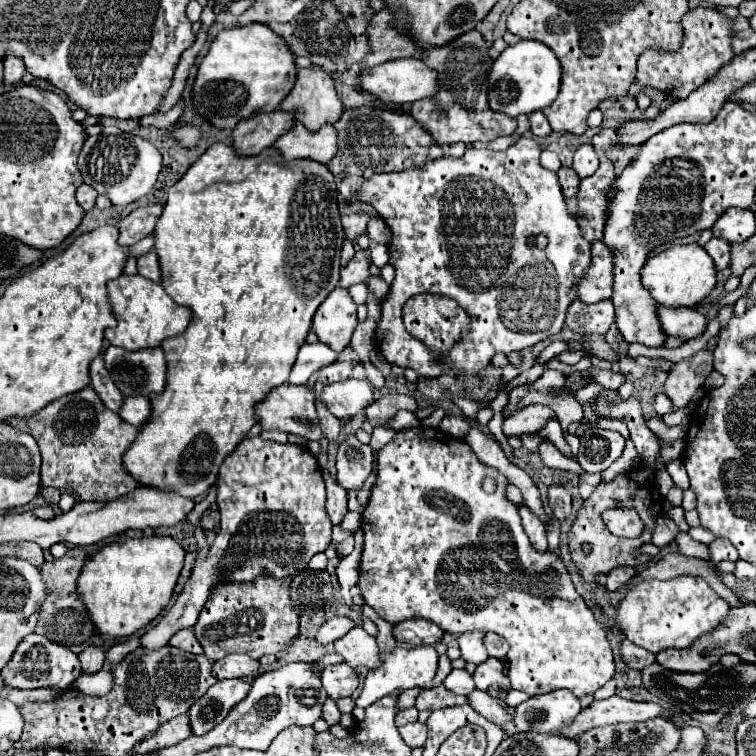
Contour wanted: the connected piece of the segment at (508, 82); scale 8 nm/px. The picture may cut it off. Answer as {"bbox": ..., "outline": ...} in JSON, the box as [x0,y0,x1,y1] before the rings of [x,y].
{"bbox":[488,40,560,118],"outline":[[[522,40],[516,46],[508,46],[490,68],[488,76],[488,104],[494,112],[516,118],[516,104],[536,104],[532,112],[552,104],[560,90],[560,62],[554,52],[534,40]]]}

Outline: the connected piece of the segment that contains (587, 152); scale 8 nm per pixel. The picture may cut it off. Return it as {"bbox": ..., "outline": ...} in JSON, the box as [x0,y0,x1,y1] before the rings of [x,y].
{"bbox":[572,144,600,180],"outline":[[[584,144],[584,146],[580,146],[580,148],[576,150],[572,168],[574,168],[574,172],[580,176],[580,180],[582,180],[582,178],[592,176],[592,174],[596,172],[598,164],[600,164],[600,160],[598,160],[594,148],[592,148],[590,144]]]}

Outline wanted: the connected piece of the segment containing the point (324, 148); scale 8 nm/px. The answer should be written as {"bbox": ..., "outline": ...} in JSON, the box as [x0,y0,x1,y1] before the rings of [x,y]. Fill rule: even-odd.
{"bbox":[274,124,338,164],"outline":[[[296,124],[284,136],[280,136],[280,140],[276,140],[274,148],[286,162],[304,158],[328,164],[328,160],[332,160],[338,152],[336,130],[332,126],[324,126],[320,132],[312,134],[302,124]]]}

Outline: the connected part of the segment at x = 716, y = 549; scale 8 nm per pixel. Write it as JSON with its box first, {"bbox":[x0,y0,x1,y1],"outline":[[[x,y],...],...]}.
{"bbox":[708,538,738,564],"outline":[[[716,538],[708,548],[710,548],[710,554],[712,554],[714,564],[718,564],[722,560],[732,560],[732,562],[738,560],[736,548],[728,540],[724,540],[724,538]]]}

